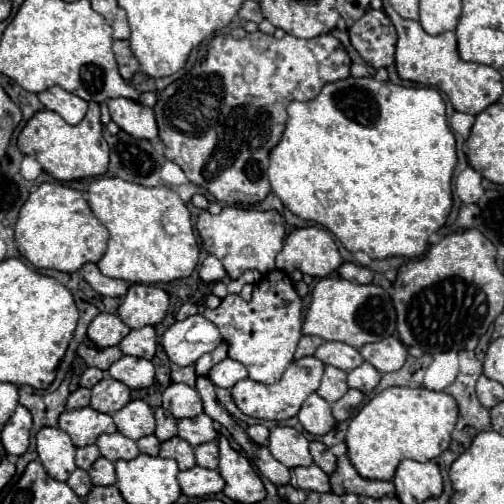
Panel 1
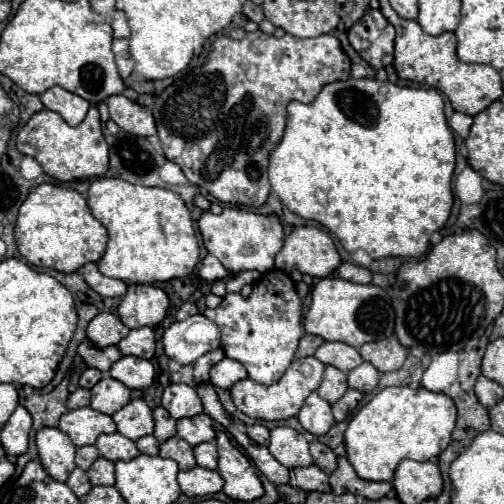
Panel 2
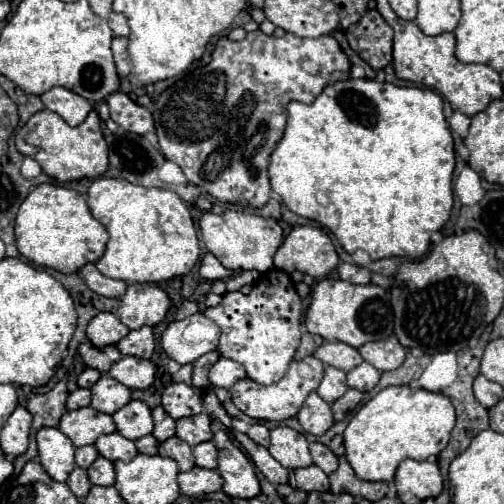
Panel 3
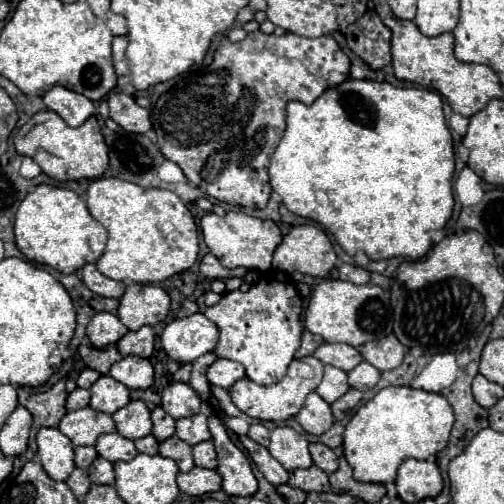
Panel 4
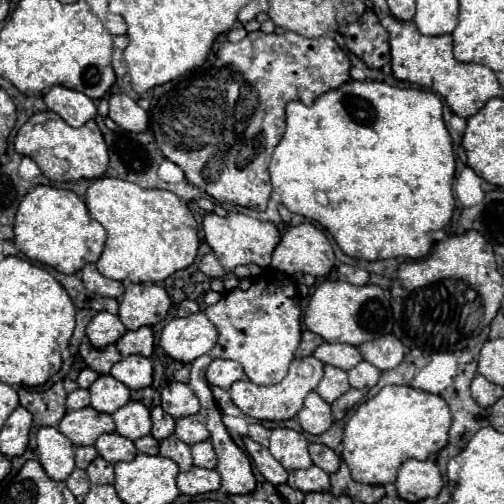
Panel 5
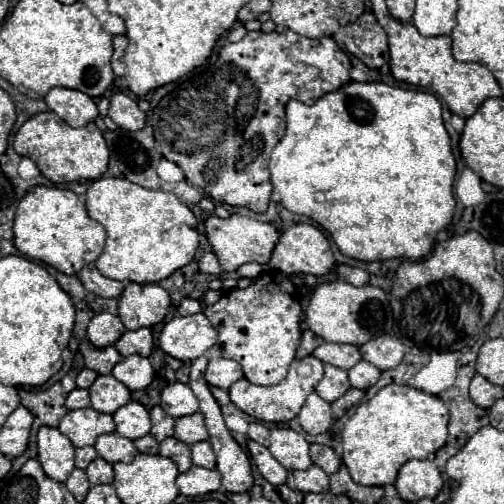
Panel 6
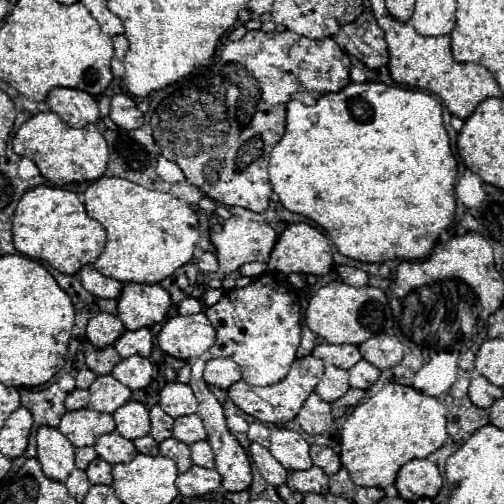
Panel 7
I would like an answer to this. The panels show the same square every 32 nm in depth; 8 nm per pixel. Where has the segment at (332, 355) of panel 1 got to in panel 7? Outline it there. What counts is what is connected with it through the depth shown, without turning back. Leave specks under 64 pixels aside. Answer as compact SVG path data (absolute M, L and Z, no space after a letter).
M322 342L314 348L312 354L316 358L324 360L326 364L334 364L334 366L344 368L344 370L350 370L362 358L358 346L354 346L354 344L328 344L328 342Z

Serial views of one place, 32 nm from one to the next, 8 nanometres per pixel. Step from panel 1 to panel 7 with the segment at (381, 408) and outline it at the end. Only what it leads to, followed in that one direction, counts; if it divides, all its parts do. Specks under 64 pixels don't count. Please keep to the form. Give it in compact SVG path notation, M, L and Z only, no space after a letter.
M386 384L372 398L360 402L343 425L339 438L340 460L360 486L392 486L400 466L414 458L428 458L448 440L448 408L434 396L424 396L412 386Z

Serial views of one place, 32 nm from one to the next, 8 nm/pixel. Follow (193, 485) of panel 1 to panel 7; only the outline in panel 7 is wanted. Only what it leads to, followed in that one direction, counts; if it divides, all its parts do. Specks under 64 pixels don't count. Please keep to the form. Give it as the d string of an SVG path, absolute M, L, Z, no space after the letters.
M192 466L188 472L182 472L176 478L176 486L180 495L186 498L198 498L218 490L221 480L218 470Z

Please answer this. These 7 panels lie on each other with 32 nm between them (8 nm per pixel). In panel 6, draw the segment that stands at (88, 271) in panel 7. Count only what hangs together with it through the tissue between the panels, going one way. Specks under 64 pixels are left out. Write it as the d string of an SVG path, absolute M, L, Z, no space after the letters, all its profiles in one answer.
M86 264L82 270L80 270L80 280L84 282L84 286L94 292L94 294L100 294L104 298L118 298L122 292L124 292L124 284L118 282L118 280L110 280L106 276L102 276L98 272L98 268L94 264Z

